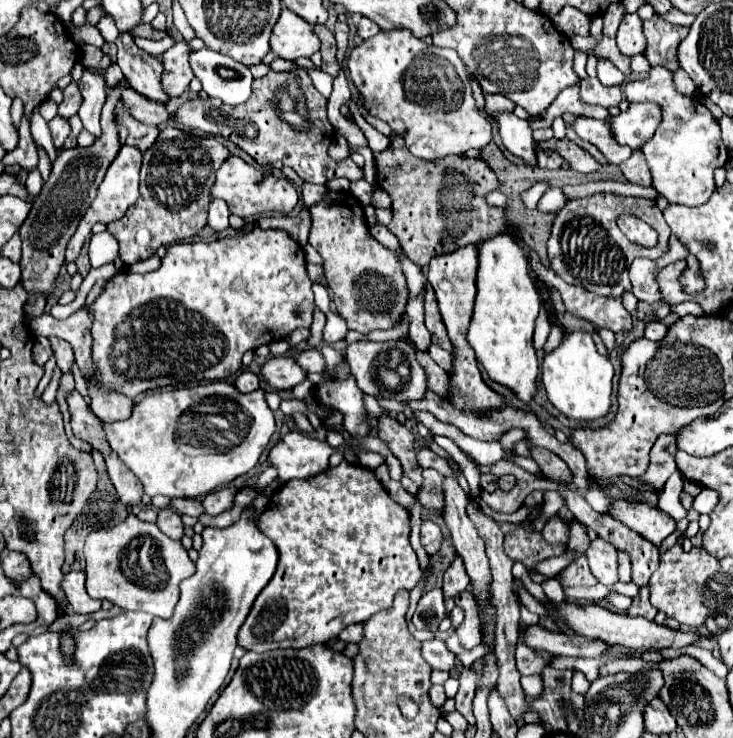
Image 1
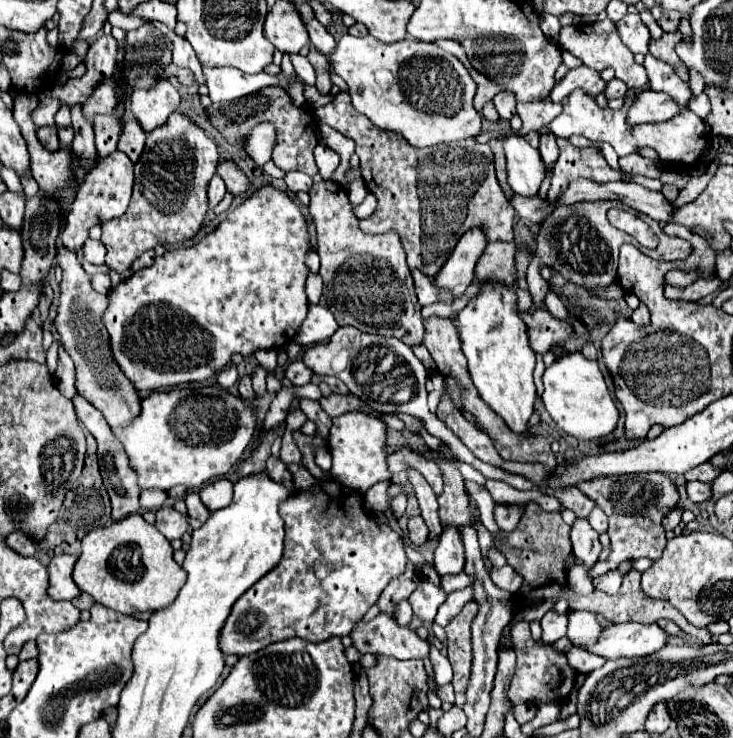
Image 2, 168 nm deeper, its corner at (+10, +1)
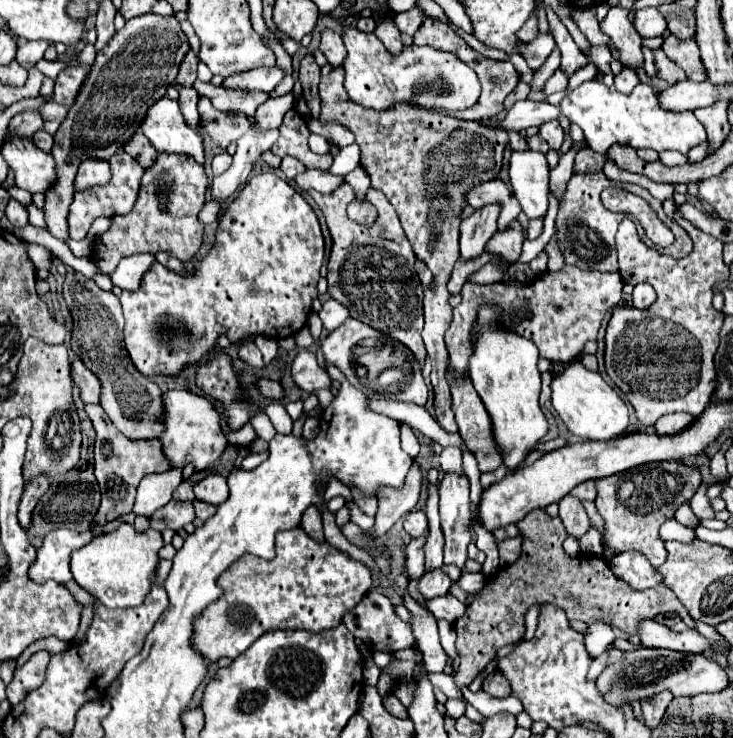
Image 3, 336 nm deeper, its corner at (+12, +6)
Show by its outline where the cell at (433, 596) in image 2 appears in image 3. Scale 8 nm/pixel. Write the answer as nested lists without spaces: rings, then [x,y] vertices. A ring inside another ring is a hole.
[[[432,570],[432,572],[428,572],[428,574],[422,576],[422,580],[418,584],[418,590],[422,592],[424,598],[436,598],[436,596],[448,594],[450,586],[452,586],[452,580],[448,578],[446,572]]]

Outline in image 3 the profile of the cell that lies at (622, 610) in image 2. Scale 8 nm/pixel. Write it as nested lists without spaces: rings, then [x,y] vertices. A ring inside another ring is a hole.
[[[532,510],[520,524],[520,534],[524,538],[522,554],[514,564],[502,566],[486,588],[482,588],[472,604],[468,604],[466,614],[456,620],[454,628],[458,632],[456,650],[458,664],[454,666],[454,682],[460,690],[468,688],[468,684],[478,676],[478,672],[494,660],[496,652],[506,644],[516,644],[524,632],[526,622],[524,616],[530,606],[552,602],[566,610],[570,620],[582,622],[604,622],[608,626],[616,626],[626,634],[636,634],[636,626],[644,620],[654,620],[662,612],[678,612],[686,626],[694,628],[694,620],[690,618],[684,604],[676,598],[672,590],[658,584],[648,590],[634,590],[628,582],[618,580],[608,560],[596,556],[568,556],[562,548],[566,540],[566,530],[560,518],[548,516],[544,510]]]

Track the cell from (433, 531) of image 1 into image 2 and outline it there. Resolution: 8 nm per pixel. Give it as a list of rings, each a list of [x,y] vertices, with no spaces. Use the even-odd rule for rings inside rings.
[[[412,517],[408,521],[408,539],[416,547],[420,547],[420,545],[426,543],[426,539],[428,539],[428,527],[426,527],[426,523],[424,523],[422,517]]]

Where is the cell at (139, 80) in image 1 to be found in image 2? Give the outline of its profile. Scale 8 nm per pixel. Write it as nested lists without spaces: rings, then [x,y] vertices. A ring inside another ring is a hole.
[[[162,75],[154,77],[154,83],[148,89],[134,89],[130,93],[130,111],[146,133],[164,125],[178,105],[180,93],[170,79]]]

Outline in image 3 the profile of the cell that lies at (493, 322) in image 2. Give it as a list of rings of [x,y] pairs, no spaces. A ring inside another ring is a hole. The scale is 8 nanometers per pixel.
[[[482,306],[478,312],[478,328],[474,330],[476,336],[474,340],[474,356],[470,358],[470,380],[482,398],[482,404],[490,416],[492,422],[492,434],[498,452],[502,454],[502,462],[508,470],[516,470],[518,464],[524,462],[524,458],[536,448],[536,444],[546,436],[548,432],[548,422],[544,412],[540,410],[538,396],[540,396],[540,372],[536,368],[538,364],[538,348],[534,346],[532,340],[516,336],[514,332],[500,330],[498,326],[498,310],[494,306]]]

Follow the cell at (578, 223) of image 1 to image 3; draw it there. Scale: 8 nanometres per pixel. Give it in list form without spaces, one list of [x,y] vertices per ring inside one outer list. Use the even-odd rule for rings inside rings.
[[[596,172],[596,174],[574,174],[568,182],[568,190],[564,194],[564,202],[560,206],[560,212],[558,212],[558,218],[556,218],[556,228],[558,228],[558,246],[566,258],[566,264],[574,264],[582,270],[600,270],[600,272],[616,272],[618,270],[618,260],[616,260],[616,246],[614,246],[614,234],[618,230],[618,224],[622,220],[622,214],[614,214],[610,210],[604,208],[602,200],[600,200],[600,194],[604,188],[608,186],[620,186],[628,192],[636,192],[640,198],[646,198],[660,220],[668,220],[670,222],[670,228],[676,236],[674,244],[668,246],[668,248],[658,248],[660,254],[666,254],[666,256],[672,256],[672,258],[684,258],[692,252],[692,240],[688,238],[688,234],[676,224],[672,222],[664,210],[662,210],[662,202],[652,198],[652,194],[638,186],[638,184],[626,184],[626,182],[614,182],[610,178],[606,178],[604,172]]]

